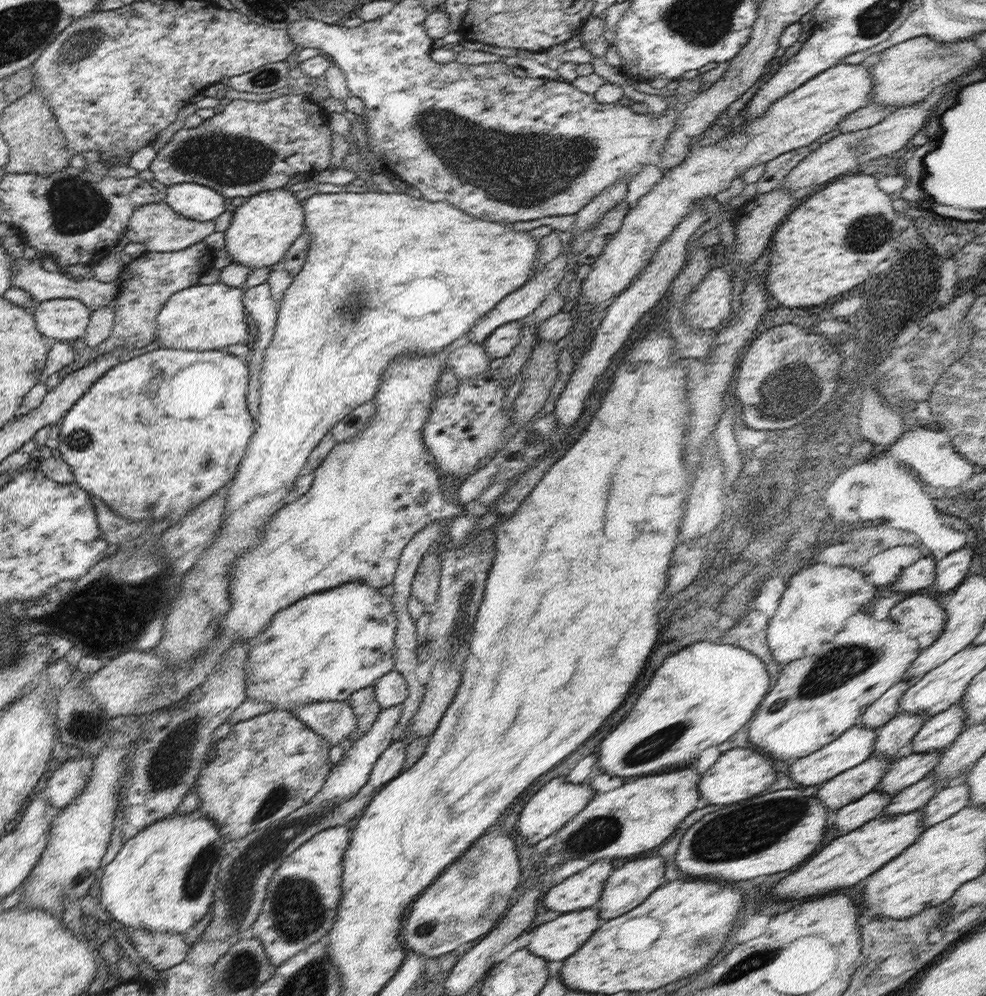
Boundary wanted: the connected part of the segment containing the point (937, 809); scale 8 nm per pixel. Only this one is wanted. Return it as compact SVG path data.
M964 782L956 786L947 786L937 792L929 803L921 810L922 825L925 828L939 824L943 820L954 816L956 812L969 806L970 787Z

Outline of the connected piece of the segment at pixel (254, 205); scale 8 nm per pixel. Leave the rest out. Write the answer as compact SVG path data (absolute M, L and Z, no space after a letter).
M278 188L266 190L251 196L242 205L235 207L230 226L225 231L225 249L229 252L233 262L245 264L250 270L272 266L282 260L290 245L303 233L305 212L303 201L296 199L293 192Z

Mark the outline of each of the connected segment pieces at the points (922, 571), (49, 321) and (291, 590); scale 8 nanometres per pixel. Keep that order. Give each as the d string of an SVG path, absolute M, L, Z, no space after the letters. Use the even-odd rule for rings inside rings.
M934 556L920 558L901 572L899 579L891 584L891 589L900 592L916 592L934 585L937 577L936 565Z
M52 298L36 303L33 318L48 341L74 342L86 333L91 310L76 298Z
M446 351L440 354L432 354L432 356L402 356L396 358L394 362L390 362L384 369L380 388L376 392L376 404L374 414L371 421L351 439L339 442L331 446L328 457L322 462L322 465L315 469L313 483L311 487L299 497L297 501L284 505L275 517L265 526L265 537L258 546L254 546L252 550L247 550L236 559L235 565L231 568L231 585L229 588L230 598L232 602L231 609L219 624L219 636L224 635L231 640L235 638L244 638L245 640L254 638L260 634L272 620L279 610L282 610L300 600L308 597L313 592L322 592L331 588L338 588L346 582L367 582L372 588L384 588L393 580L394 575L404 547L412 540L412 537L420 532L425 526L436 521L440 516L440 510L446 506L446 500L441 492L441 484L443 478L438 472L436 459L433 454L425 447L423 439L423 428L426 421L430 418L430 413L434 401L437 396L437 382L442 376L443 368L446 364Z

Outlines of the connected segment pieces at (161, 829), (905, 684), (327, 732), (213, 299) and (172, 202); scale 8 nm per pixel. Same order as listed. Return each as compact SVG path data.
M198 811L182 816L174 814L154 822L124 843L112 863L103 868L100 898L105 913L132 928L185 935L212 909L210 904L226 843L214 821L205 818Z
M901 680L892 686L892 688L889 688L859 717L858 723L871 729L884 726L891 718L894 718L899 713L899 702L902 695L911 685L912 682Z
M348 700L305 702L297 704L290 712L323 736L331 746L341 745L358 726L358 719Z
M220 282L190 286L172 294L157 314L157 341L166 349L192 351L222 350L231 344L246 343L247 311L243 305L244 289Z
M194 182L167 186L164 198L172 210L198 222L216 220L226 210L225 199L217 190Z

